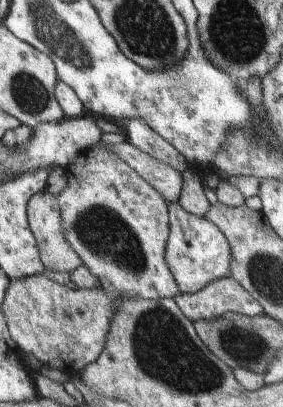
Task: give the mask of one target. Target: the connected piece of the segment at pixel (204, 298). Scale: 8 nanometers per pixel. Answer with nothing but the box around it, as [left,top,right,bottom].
[173,277,263,322]

